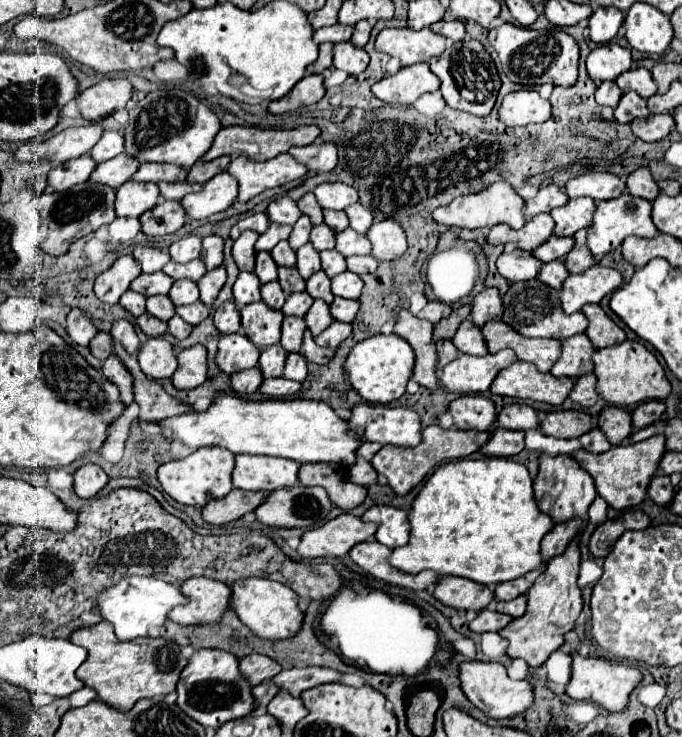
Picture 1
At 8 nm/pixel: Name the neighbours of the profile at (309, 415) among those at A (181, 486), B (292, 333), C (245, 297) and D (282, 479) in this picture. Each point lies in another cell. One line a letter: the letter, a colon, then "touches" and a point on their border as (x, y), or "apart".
A: touches (217, 446)
B: apart
C: apart
D: touches (269, 455)

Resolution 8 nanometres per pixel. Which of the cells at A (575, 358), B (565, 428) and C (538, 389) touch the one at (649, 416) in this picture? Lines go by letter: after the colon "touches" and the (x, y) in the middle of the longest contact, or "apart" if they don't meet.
A: apart
B: apart
C: apart

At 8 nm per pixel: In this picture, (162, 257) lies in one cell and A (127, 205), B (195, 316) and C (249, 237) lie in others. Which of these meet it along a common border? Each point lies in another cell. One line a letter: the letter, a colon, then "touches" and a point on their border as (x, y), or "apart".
A: apart
B: apart
C: apart

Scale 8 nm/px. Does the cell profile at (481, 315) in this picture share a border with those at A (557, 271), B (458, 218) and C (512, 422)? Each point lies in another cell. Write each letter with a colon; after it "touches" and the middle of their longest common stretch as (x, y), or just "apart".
A: apart
B: apart
C: apart

